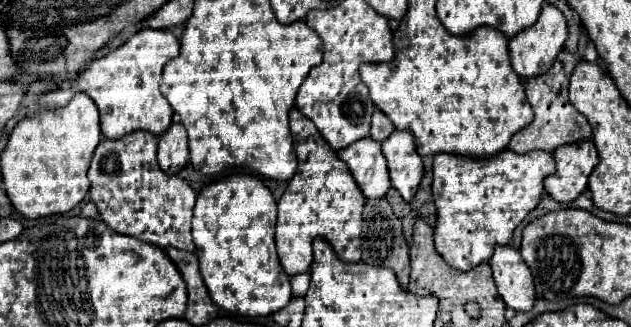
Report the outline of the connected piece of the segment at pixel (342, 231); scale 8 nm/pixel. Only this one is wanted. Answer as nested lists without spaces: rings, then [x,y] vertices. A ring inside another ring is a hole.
[[[297,108],[291,110],[289,120],[291,120],[291,134],[295,140],[298,166],[295,176],[287,184],[285,194],[279,200],[277,234],[275,234],[279,262],[287,276],[309,272],[313,256],[311,244],[315,238],[325,238],[337,252],[339,260],[359,262],[365,198],[361,196],[357,184],[353,184],[353,176],[349,176],[345,162],[329,148],[317,128],[313,126],[313,122],[301,116]]]

